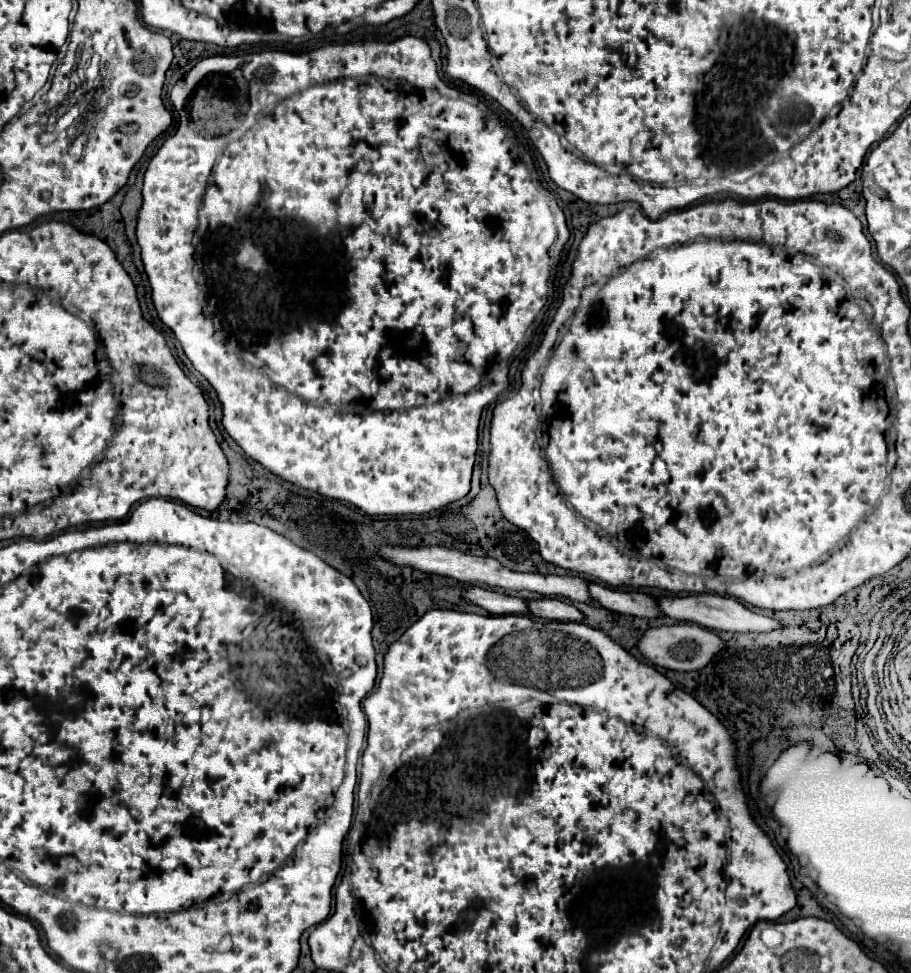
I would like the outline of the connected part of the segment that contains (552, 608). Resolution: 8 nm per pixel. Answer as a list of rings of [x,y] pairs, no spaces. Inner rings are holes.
[[[556,598],[526,600],[526,604],[528,604],[530,614],[542,620],[576,620],[576,622],[582,620],[582,614],[574,606],[560,602]]]

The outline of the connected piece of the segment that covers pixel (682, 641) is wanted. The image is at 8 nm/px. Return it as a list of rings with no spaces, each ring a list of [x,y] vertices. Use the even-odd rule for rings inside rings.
[[[674,624],[674,626],[650,628],[642,634],[638,642],[638,652],[642,654],[644,660],[648,660],[654,666],[680,670],[680,672],[704,668],[720,648],[722,648],[722,640],[714,632],[700,628],[698,624]]]

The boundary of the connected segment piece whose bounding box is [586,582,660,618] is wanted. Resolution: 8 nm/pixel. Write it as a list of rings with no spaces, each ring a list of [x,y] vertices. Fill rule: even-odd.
[[[588,582],[588,592],[594,600],[594,604],[618,612],[618,614],[632,614],[642,618],[654,618],[660,616],[660,610],[652,596],[636,592],[636,590],[618,590],[610,586],[602,586],[596,582]]]

